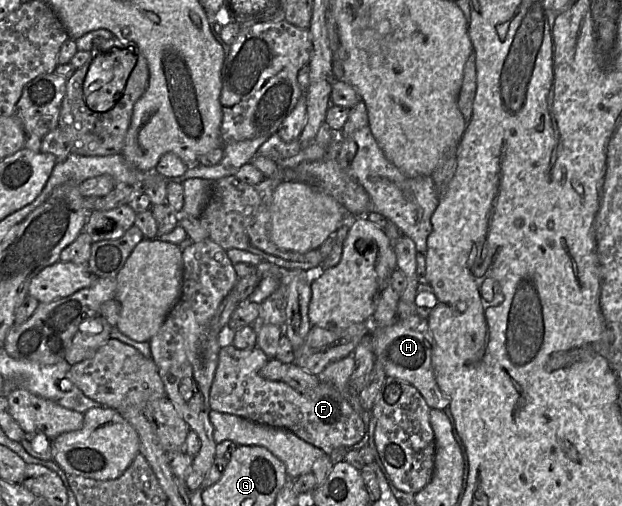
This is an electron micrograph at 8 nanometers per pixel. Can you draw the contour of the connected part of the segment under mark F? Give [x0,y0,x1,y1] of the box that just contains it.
[209,332,366,455]

